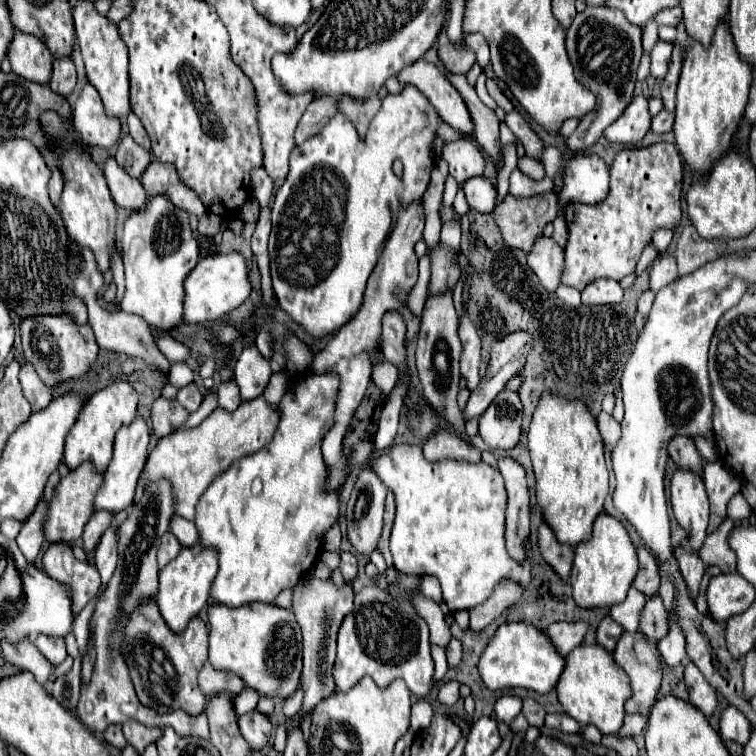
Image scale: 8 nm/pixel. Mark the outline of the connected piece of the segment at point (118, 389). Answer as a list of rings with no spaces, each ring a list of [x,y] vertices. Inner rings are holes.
[[[114,381],[114,383],[106,385],[104,389],[96,391],[88,399],[88,403],[80,409],[74,427],[72,427],[72,431],[66,437],[62,463],[68,469],[74,469],[82,461],[90,461],[96,471],[104,471],[104,465],[108,465],[108,457],[112,457],[114,435],[116,435],[116,431],[122,425],[128,425],[128,423],[134,421],[134,417],[136,417],[136,403],[138,403],[138,393],[126,381]]]

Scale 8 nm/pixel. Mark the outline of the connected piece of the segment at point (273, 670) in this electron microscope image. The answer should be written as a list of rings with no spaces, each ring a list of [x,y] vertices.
[[[252,603],[252,605],[240,605],[236,609],[226,607],[226,605],[210,605],[208,617],[210,617],[210,663],[212,663],[212,667],[234,671],[236,675],[242,677],[246,687],[252,687],[260,695],[266,695],[266,697],[288,699],[298,689],[298,685],[300,685],[300,629],[296,629],[296,619],[294,619],[294,613],[290,609],[282,609],[282,607],[276,607],[272,603]]]

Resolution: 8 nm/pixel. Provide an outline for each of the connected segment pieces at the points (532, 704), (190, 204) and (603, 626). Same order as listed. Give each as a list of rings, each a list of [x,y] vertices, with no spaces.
[[[530,697],[524,699],[524,709],[522,709],[522,713],[526,715],[526,719],[528,719],[530,725],[536,725],[536,727],[542,727],[542,725],[544,725],[546,711],[544,711],[544,707],[542,707],[540,703],[536,703],[534,699],[530,699]]]
[[[154,159],[146,167],[140,181],[148,195],[164,195],[176,207],[194,213],[196,217],[202,217],[206,213],[202,201],[192,191],[184,189],[184,185],[180,185],[180,179],[176,177],[176,169],[172,169],[172,165],[160,165],[160,161]]]
[[[606,615],[598,627],[598,645],[602,645],[606,651],[614,651],[616,649],[616,643],[622,635],[622,625],[616,623],[610,615]]]

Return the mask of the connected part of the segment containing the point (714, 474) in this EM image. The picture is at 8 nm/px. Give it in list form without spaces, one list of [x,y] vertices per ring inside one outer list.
[[[722,461],[706,463],[702,477],[704,477],[704,485],[710,499],[708,533],[712,533],[726,517],[726,505],[740,491],[742,483],[736,477],[736,473],[732,473],[732,469],[728,469],[728,465],[724,465]]]

